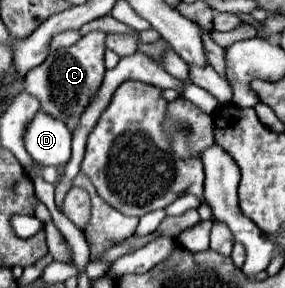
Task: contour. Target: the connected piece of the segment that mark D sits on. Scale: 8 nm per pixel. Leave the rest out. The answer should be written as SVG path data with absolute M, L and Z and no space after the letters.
M38 110L26 124L22 138L26 152L38 164L60 166L70 160L70 134L66 124L44 110Z

